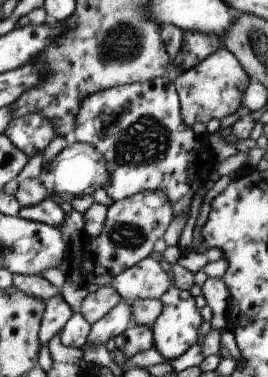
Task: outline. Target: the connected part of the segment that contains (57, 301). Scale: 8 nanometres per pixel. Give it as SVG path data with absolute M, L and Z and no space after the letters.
M57 295L45 301L44 311L38 328L38 343L40 347L47 344L50 338L57 335L66 320L72 315L69 305Z

